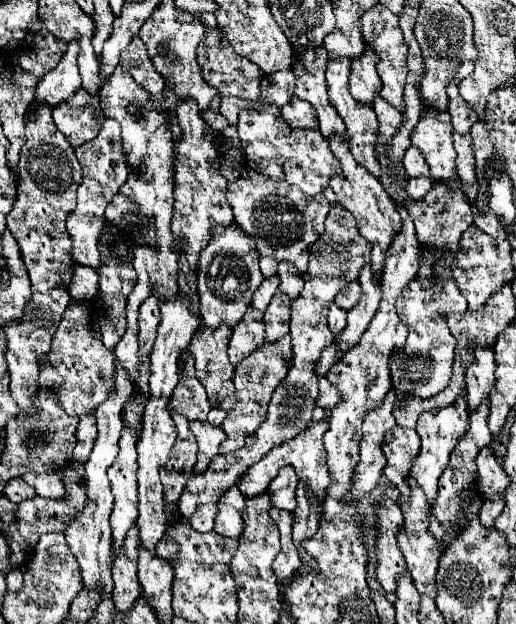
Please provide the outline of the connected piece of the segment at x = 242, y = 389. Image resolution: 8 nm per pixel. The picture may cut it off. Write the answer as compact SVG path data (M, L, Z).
M283 336L281 340L273 344L265 342L257 352L251 352L245 360L241 360L241 364L235 366L233 386L237 394L237 404L233 410L227 412L227 418L221 424L221 428L227 434L227 440L221 444L221 452L239 450L245 444L247 434L253 434L259 428L259 424L267 416L267 406L269 406L273 390L285 378L289 370L289 362L291 362L291 336Z

